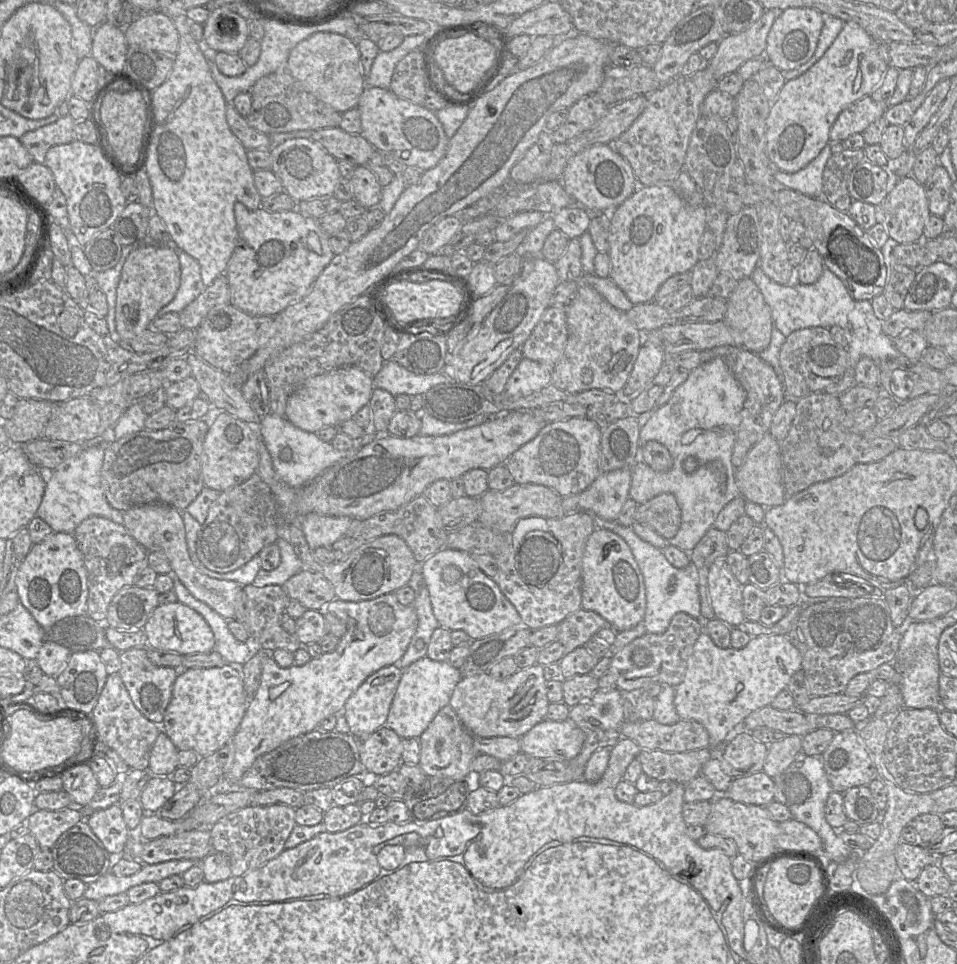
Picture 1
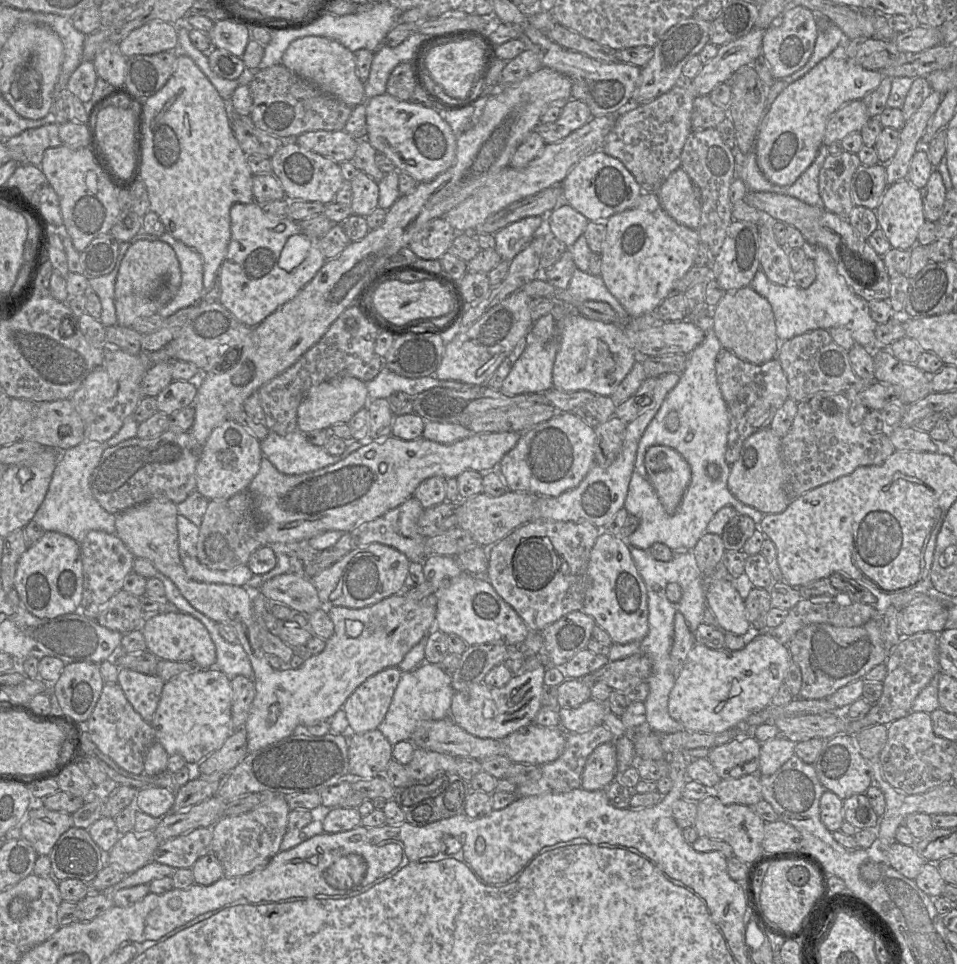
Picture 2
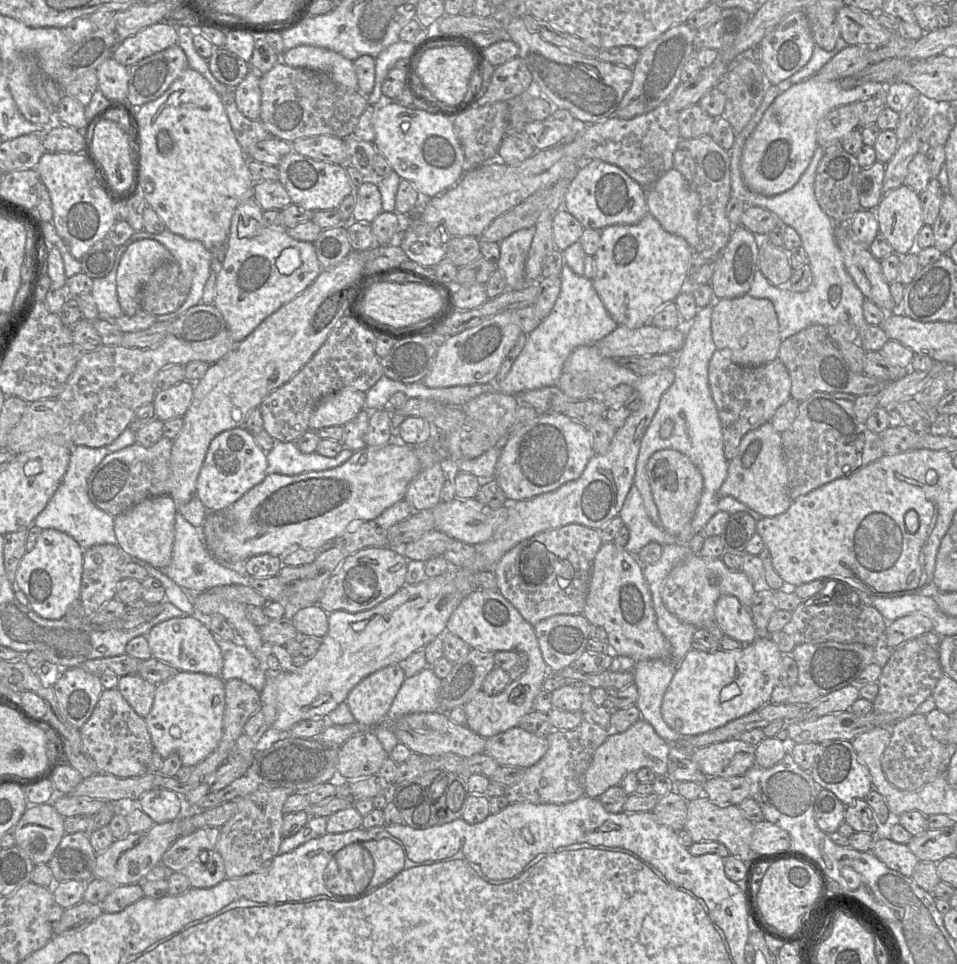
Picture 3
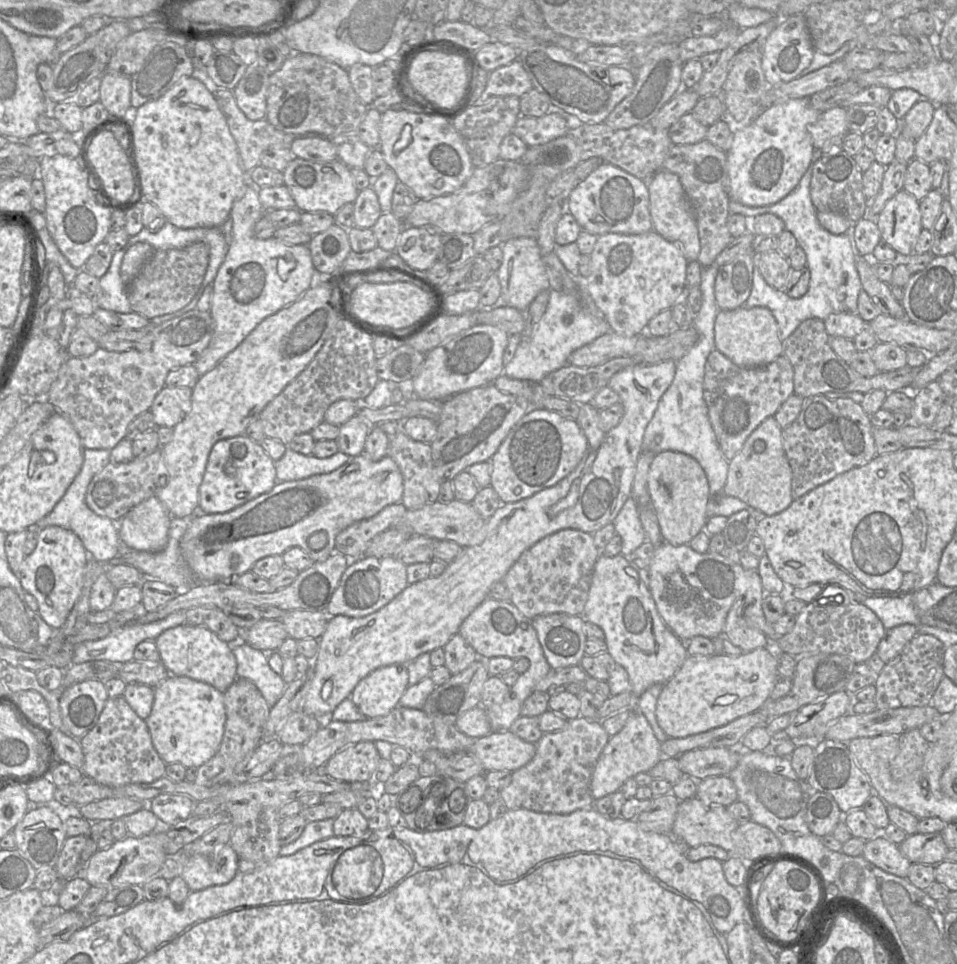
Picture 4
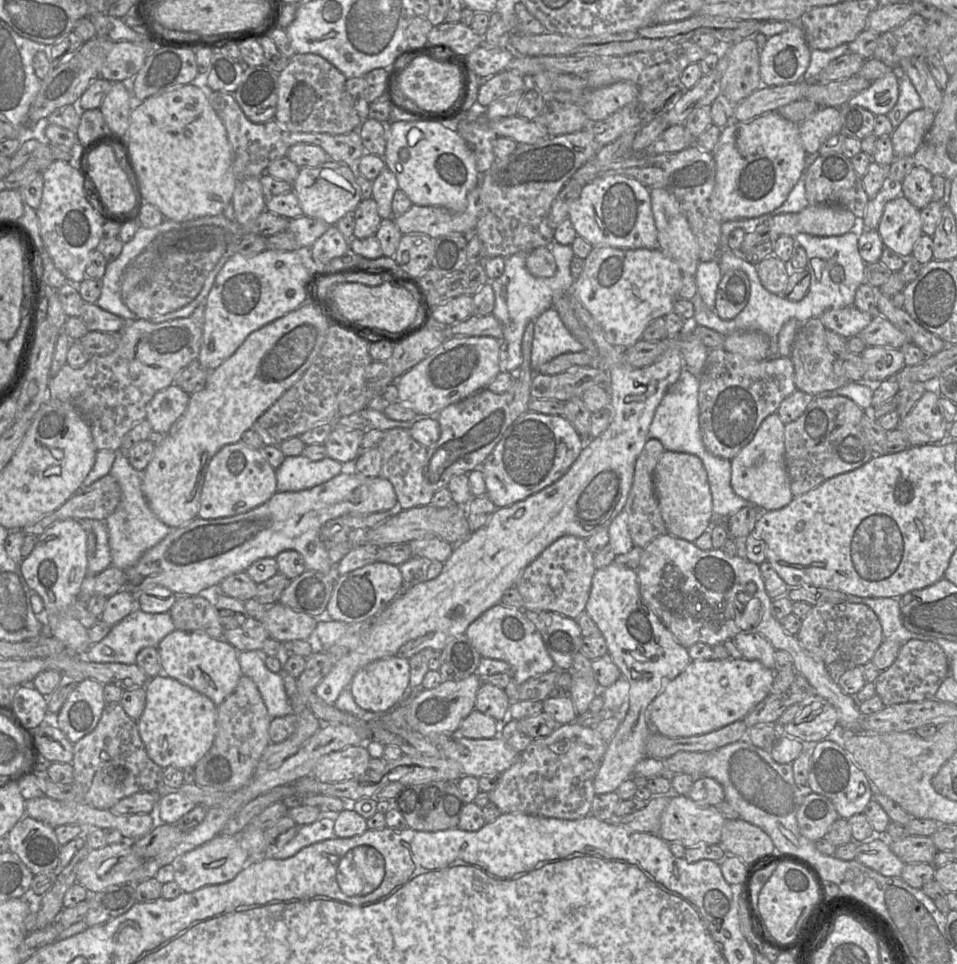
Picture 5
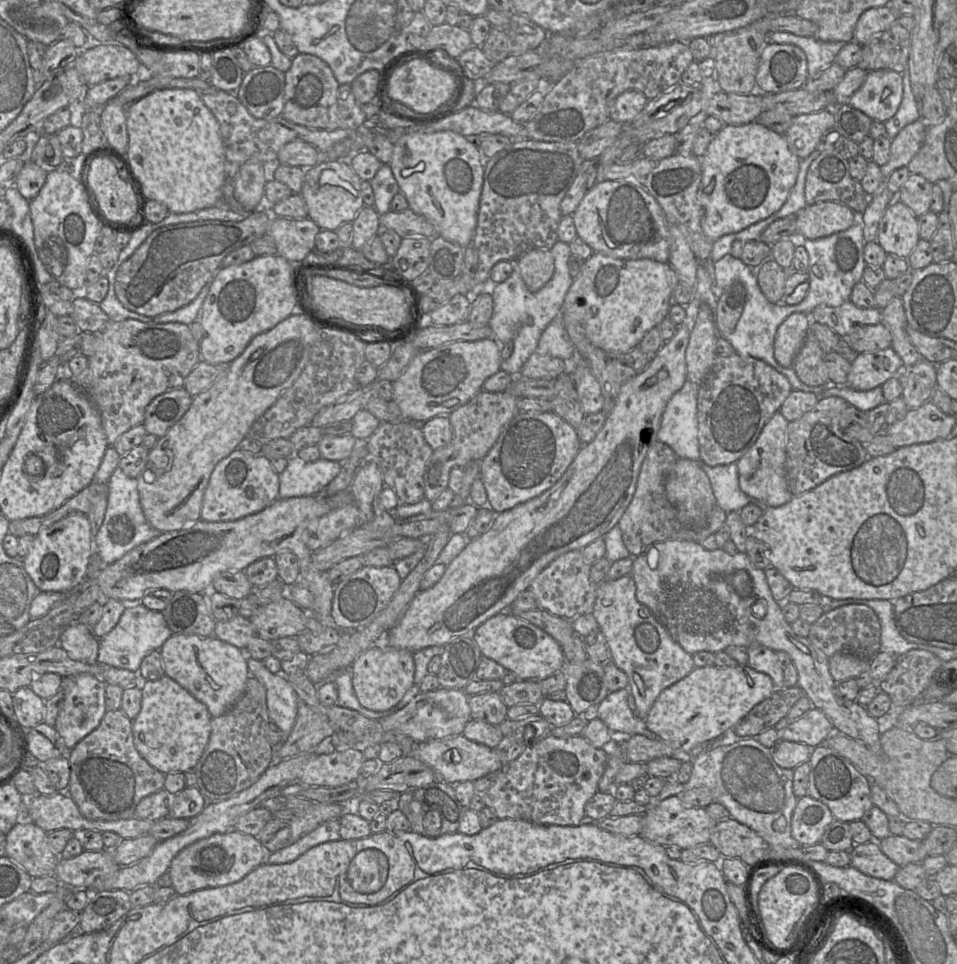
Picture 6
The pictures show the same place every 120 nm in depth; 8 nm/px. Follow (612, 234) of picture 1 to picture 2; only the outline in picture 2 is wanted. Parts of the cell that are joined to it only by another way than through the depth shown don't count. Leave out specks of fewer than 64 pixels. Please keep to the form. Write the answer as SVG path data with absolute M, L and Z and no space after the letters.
M643 192L633 207L612 215L606 220L606 237L601 251L601 278L610 293L621 303L630 317L657 310L664 299L672 294L675 282L694 266L700 245L698 230L676 222L661 207L658 196Z

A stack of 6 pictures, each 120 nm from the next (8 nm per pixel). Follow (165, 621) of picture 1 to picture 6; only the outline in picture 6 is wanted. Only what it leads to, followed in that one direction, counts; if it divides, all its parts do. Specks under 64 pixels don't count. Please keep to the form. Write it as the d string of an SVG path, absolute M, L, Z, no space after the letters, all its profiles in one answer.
M173 634L160 648L164 673L204 703L212 717L234 706L245 690L251 676L244 650L215 637L194 634Z

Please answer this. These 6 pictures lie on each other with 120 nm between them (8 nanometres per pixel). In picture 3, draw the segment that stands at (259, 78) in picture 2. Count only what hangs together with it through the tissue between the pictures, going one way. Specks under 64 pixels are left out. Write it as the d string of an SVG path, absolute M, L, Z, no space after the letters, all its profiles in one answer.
M282 61L260 74L261 113L259 120L273 137L286 142L331 135L341 139L353 137L359 117L367 106L367 96L335 83L327 74L307 68L290 67Z

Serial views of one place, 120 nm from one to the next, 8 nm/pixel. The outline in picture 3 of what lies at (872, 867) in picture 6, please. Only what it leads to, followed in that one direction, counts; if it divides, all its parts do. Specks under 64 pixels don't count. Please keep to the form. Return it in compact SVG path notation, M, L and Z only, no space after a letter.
M876 838L871 852L888 868L906 877L912 877L919 863L907 845L898 844L890 838Z

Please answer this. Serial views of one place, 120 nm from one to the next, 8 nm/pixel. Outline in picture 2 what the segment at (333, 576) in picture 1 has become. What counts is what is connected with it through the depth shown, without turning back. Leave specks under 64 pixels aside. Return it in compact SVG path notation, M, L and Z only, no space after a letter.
M381 543L354 547L331 567L312 577L323 607L363 608L375 604L405 587L410 560L400 551Z

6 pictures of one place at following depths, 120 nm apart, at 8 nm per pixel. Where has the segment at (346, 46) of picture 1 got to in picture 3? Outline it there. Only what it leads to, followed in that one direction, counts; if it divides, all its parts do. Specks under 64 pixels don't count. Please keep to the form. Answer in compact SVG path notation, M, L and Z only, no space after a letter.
M299 45L285 51L281 55L281 61L290 67L323 72L338 85L359 91L353 61L331 50Z

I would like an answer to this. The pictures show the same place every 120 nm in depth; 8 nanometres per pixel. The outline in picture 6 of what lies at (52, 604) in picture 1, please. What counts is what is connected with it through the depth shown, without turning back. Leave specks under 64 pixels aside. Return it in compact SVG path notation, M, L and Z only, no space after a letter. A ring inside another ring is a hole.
M73 513L41 529L22 561L25 571L39 591L69 593L75 591L87 577L93 554L94 541L89 520L83 513ZM73 623L62 632L59 644L76 661L88 664L97 662L99 639L93 634L92 627Z

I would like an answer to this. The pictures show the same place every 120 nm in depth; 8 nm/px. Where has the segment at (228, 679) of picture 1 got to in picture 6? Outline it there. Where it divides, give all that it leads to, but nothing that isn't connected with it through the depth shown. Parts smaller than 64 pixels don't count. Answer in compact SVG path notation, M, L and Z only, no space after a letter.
M164 674L153 681L140 681L141 709L132 722L134 745L155 769L168 774L193 769L209 741L212 716L207 706Z

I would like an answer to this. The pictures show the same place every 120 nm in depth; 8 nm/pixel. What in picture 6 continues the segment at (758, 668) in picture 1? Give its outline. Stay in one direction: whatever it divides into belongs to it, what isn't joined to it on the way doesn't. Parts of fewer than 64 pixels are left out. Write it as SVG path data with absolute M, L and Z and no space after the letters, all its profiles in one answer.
M716 665L705 667L695 666L695 668L686 677L664 689L660 693L645 718L645 724L651 732L658 736L658 738L667 742L671 746L676 746L679 749L679 755L677 755L677 757L685 757L685 759L690 759L692 765L692 753L695 753L698 749L700 749L701 744L709 743L710 741L721 737L726 732L730 732L736 726L736 724L752 710L752 708L766 698L770 697L775 688L774 682L769 675L758 672L752 669L749 665L738 665L736 667L718 667Z

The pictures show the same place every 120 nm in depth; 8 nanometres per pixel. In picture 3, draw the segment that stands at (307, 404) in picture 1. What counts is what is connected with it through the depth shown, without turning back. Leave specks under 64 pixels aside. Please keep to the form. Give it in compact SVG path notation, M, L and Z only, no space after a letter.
M344 388L327 395L317 404L309 420L309 430L344 426L365 409L365 393Z

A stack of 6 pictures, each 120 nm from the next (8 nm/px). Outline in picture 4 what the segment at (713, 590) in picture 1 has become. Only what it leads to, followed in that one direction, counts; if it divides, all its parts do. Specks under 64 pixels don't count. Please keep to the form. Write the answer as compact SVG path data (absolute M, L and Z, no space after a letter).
M737 599L730 608L723 633L725 637L743 652L770 647L767 636L760 630L750 627L742 616L743 600Z

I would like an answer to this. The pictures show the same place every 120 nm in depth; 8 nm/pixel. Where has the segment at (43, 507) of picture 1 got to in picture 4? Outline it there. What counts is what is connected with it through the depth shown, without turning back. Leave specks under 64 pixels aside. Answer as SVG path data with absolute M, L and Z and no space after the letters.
M84 449L82 467L53 510L36 523L37 539L40 530L47 526L60 526L73 531L82 541L89 556L102 564L109 563L120 554L120 539L117 523L94 513L86 504L86 491L92 478L110 463L110 451Z

